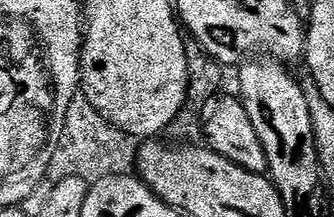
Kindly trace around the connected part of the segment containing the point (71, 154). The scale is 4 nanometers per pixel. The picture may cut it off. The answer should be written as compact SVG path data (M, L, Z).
M83 97L70 111L70 131L62 139L62 144L52 151L48 174L55 182L68 177L80 177L89 182L108 177L112 172L131 172L135 166L139 140L114 127Z

